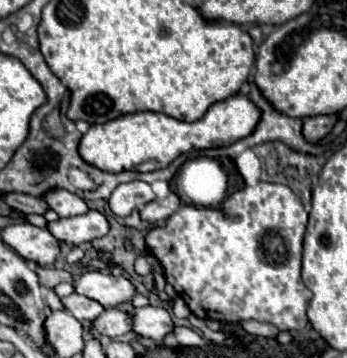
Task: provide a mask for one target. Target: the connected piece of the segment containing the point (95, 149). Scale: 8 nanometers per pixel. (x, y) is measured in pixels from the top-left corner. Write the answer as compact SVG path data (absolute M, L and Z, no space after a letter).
M230 96L222 102L216 102L196 122L180 122L172 116L156 112L134 112L118 116L116 120L104 124L90 126L90 130L80 140L78 152L88 164L104 172L150 172L166 168L174 158L190 150L230 146L240 138L248 136L258 120L260 112L256 110L256 106L252 106L248 96Z

